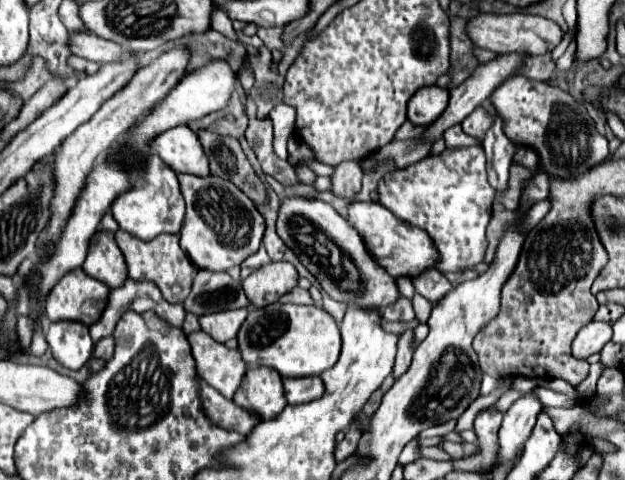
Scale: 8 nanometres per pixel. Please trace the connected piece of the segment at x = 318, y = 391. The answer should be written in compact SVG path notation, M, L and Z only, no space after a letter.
M314 375L314 377L284 379L284 391L286 391L286 399L290 405L302 405L314 399L320 399L324 387L322 387L322 379Z

